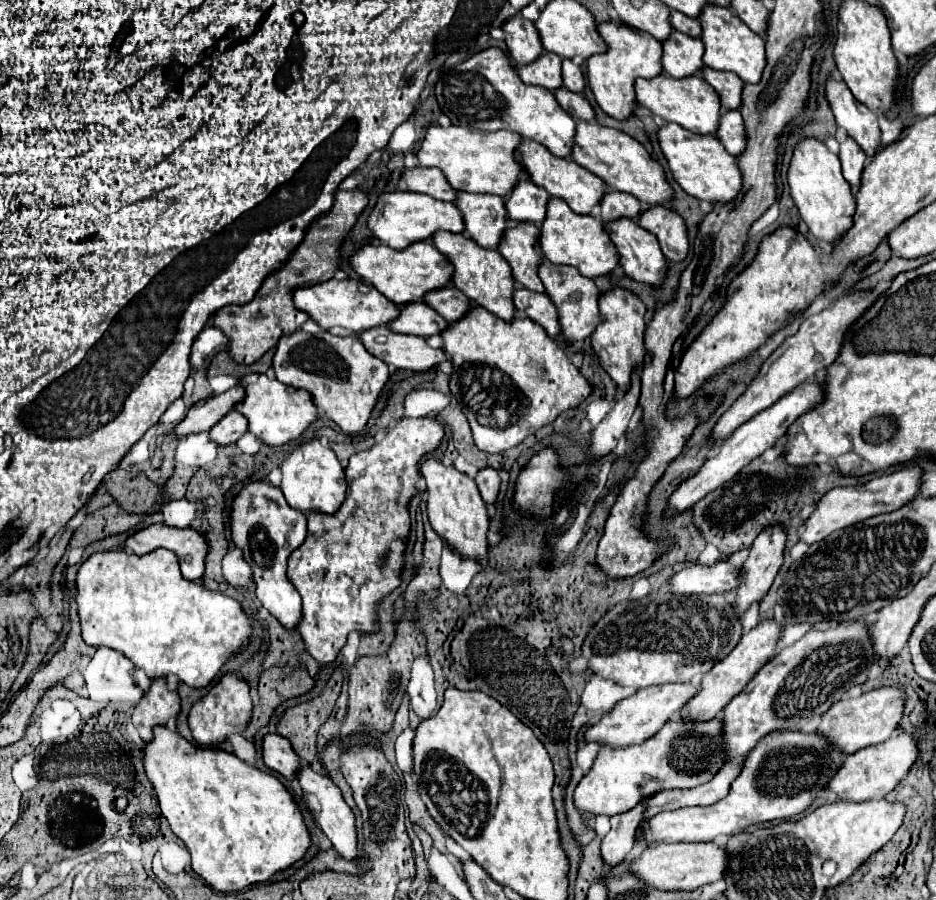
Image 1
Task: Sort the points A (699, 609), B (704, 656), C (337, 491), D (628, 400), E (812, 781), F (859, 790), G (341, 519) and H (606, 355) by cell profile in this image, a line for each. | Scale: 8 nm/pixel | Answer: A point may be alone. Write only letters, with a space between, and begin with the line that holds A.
A B
C
D
E
F
G
H

